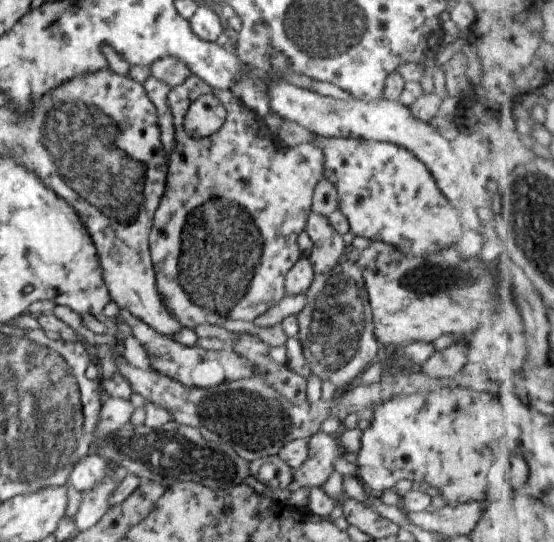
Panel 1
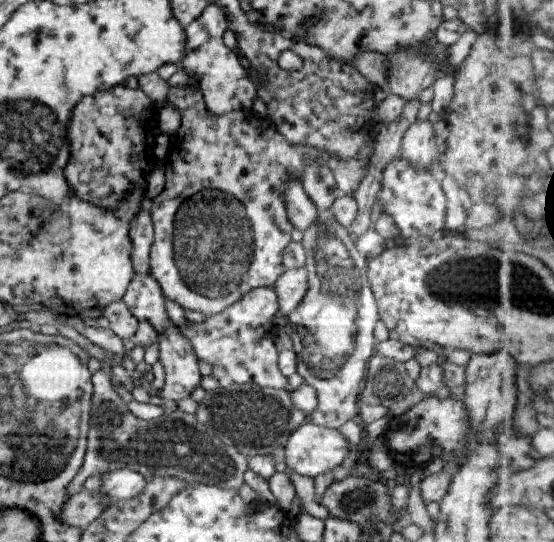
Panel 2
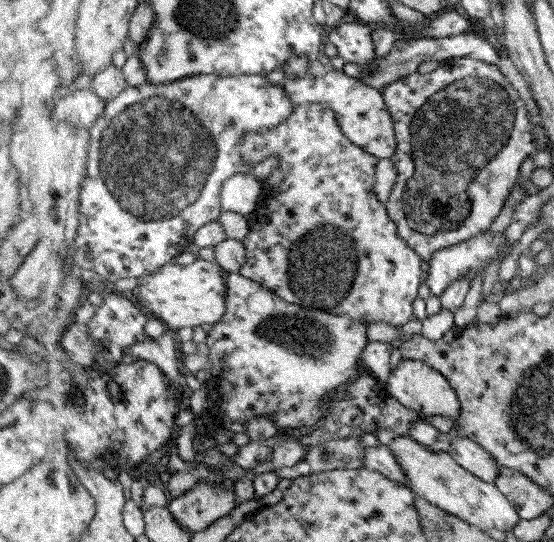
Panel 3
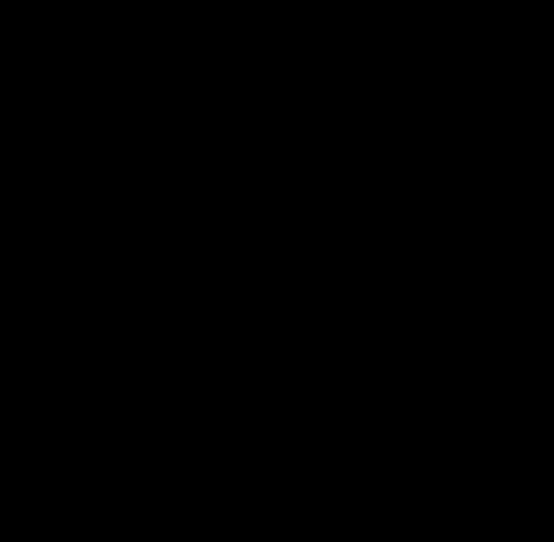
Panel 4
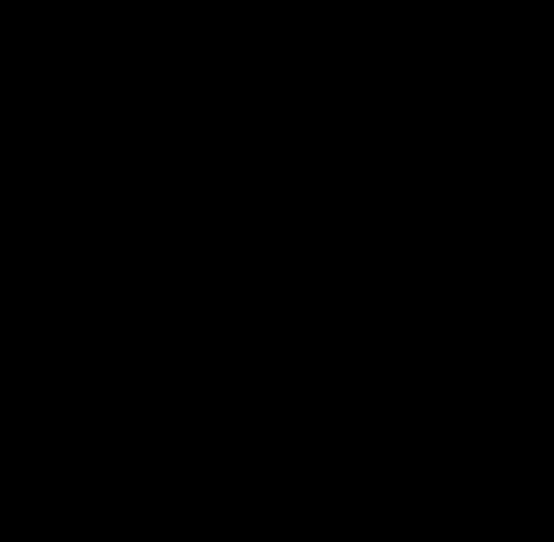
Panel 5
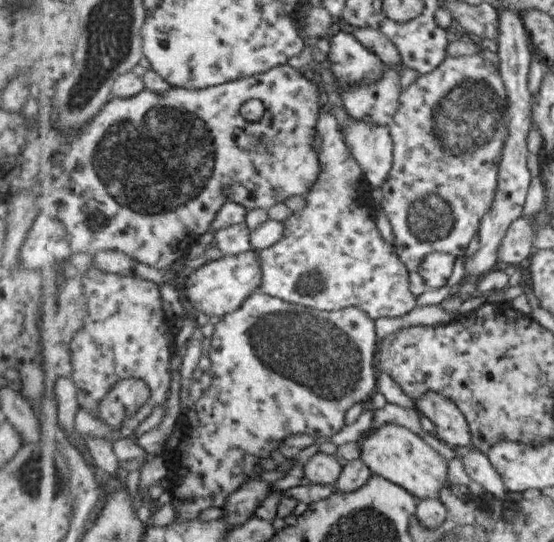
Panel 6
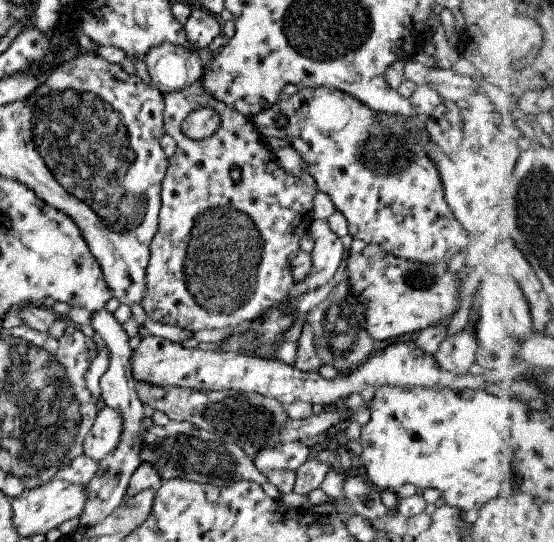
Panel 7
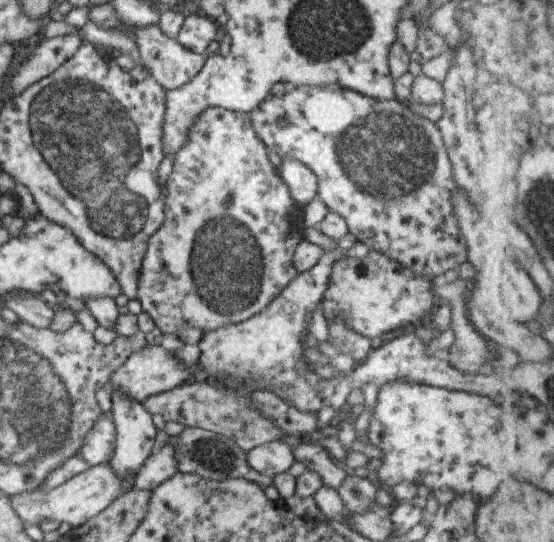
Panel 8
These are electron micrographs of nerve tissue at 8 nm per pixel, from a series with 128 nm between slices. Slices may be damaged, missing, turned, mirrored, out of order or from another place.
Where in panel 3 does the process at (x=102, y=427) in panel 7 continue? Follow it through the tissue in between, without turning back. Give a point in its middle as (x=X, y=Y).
(x=470, y=455)

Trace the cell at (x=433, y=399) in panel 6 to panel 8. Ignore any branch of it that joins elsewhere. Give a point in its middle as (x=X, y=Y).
(x=152, y=371)

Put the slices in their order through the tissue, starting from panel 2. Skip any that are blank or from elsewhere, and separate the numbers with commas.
2, 1, 7, 8, 3, 6

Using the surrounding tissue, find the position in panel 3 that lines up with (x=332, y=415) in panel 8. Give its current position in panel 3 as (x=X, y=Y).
(x=215, y=407)

